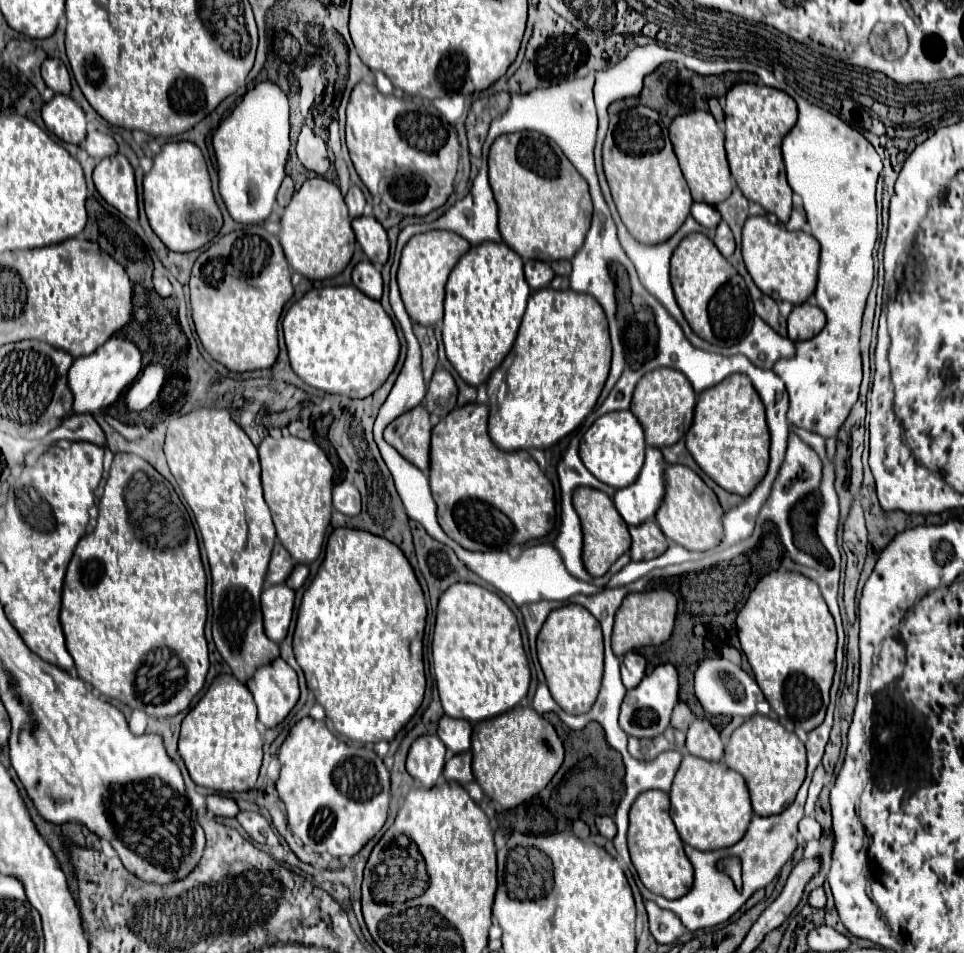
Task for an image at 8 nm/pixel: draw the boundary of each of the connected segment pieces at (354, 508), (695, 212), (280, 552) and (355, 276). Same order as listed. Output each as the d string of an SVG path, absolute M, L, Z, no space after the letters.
M342 482L334 486L334 508L346 516L356 516L361 511L361 495L354 484Z
M694 202L692 204L692 216L696 218L696 222L700 222L704 228L710 228L710 230L716 228L722 220L720 212L714 206L704 204L704 202Z
M276 542L272 560L270 560L270 568L266 574L266 582L268 584L284 584L286 578L290 576L292 568L294 568L294 562L292 562L290 554L286 552L286 548L280 542Z
M362 260L356 264L352 272L352 284L374 300L380 300L382 296L382 276L368 260Z

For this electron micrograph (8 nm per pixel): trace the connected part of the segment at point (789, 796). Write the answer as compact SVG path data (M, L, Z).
M762 714L750 716L732 732L724 760L732 770L744 776L750 790L752 808L758 816L772 816L786 810L794 802L796 792L806 778L806 748L800 738L794 732L784 730L778 720Z

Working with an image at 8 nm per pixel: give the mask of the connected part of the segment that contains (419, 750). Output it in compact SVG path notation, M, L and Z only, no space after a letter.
M420 736L406 760L408 774L424 784L424 788L432 788L446 764L446 746L440 742L438 736Z

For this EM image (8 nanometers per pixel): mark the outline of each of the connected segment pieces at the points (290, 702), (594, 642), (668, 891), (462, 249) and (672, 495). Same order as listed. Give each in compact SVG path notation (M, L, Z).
M282 658L256 670L248 690L258 706L258 720L266 728L276 728L300 698L298 676Z
M568 604L550 612L538 634L538 660L552 698L564 712L584 714L594 706L604 672L604 640L600 624L584 606Z
M648 790L640 794L630 810L630 828L628 828L628 848L632 864L642 880L642 884L668 900L676 900L692 888L692 864L684 854L684 844L676 832L676 826L670 818L670 798L668 792Z
M430 230L424 234L416 234L408 240L408 244L402 250L400 268L398 268L398 286L404 300L404 306L408 310L408 316L422 324L438 324L444 314L444 286L446 280L460 260L470 250L470 242L460 238L454 232L442 232L442 230Z
M680 464L668 466L666 478L668 478L668 494L664 498L664 506L660 506L660 510L656 512L656 520L658 520L664 536L668 540L684 546L686 550L704 552L704 550L716 548L724 536L724 528L722 528L724 510L720 508L720 518L718 518L720 502L714 494L714 490L708 488L704 484L704 480L688 466L680 466Z

